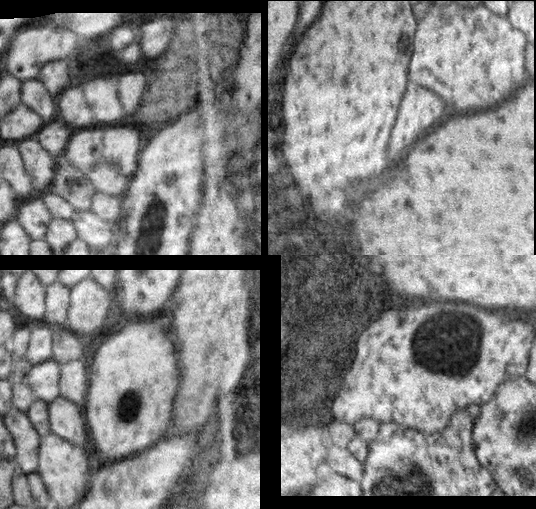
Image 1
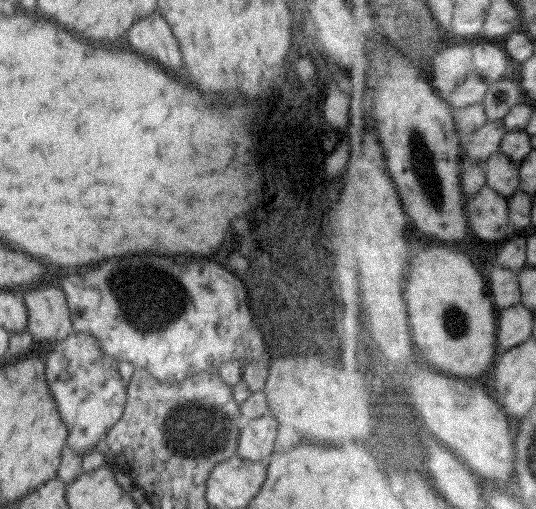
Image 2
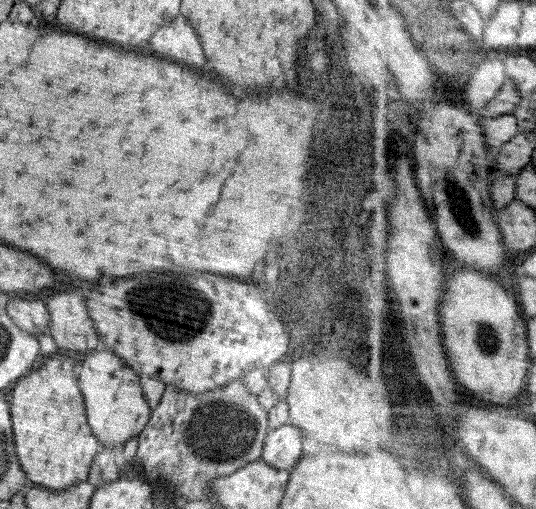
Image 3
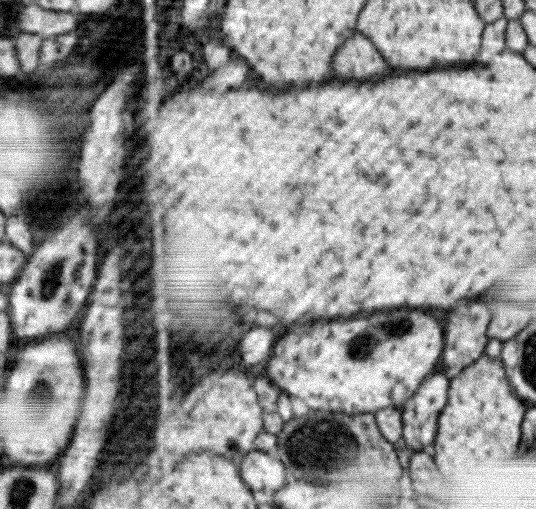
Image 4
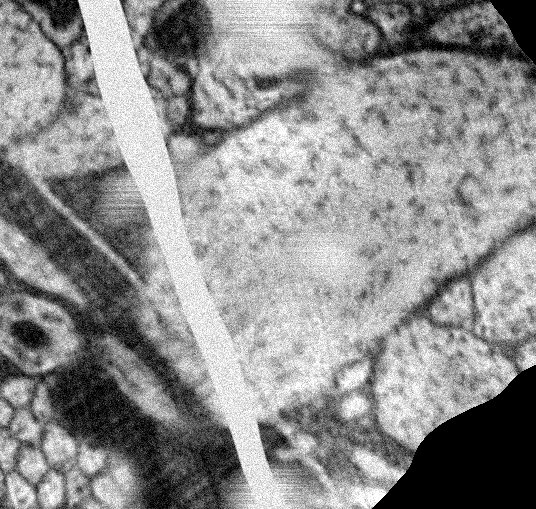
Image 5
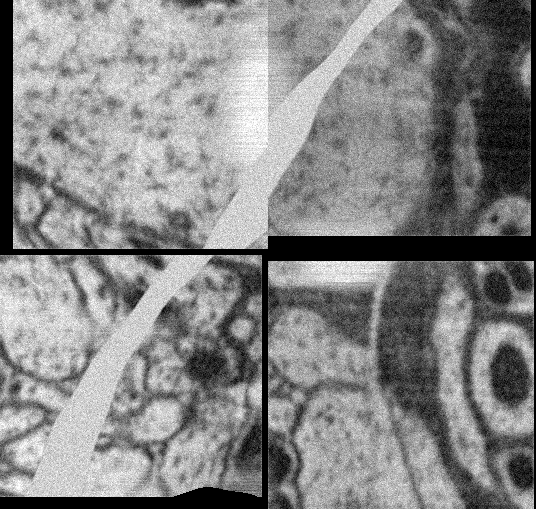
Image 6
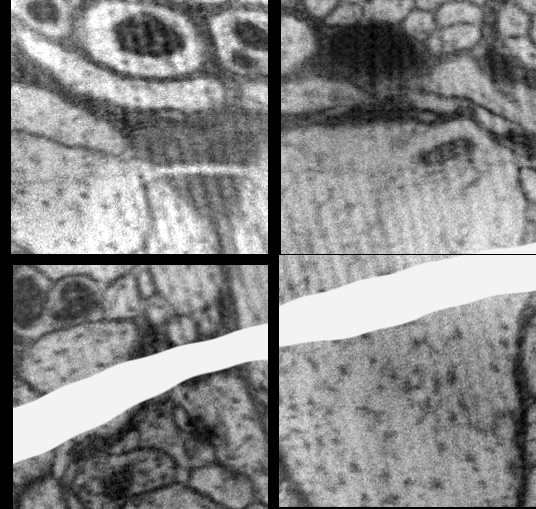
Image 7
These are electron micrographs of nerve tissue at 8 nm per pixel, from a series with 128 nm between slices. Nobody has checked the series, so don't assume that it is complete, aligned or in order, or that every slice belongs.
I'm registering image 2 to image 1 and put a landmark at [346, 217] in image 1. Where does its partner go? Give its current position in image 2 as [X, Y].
[228, 152]

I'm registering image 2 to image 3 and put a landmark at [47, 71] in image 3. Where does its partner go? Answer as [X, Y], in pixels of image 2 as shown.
[24, 57]

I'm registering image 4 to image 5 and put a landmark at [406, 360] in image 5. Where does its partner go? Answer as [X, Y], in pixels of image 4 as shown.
[284, 44]

